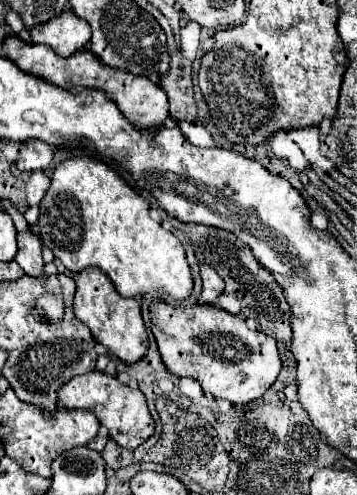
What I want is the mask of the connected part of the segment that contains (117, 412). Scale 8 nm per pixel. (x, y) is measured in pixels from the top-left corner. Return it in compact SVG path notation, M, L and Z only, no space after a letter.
M94 370L76 376L74 380L68 380L58 390L58 400L64 408L80 408L92 412L100 420L100 424L108 428L110 438L114 438L124 448L138 448L146 438L154 434L154 420L150 416L142 390L130 388L128 384L120 382L116 376L110 376L106 372Z

